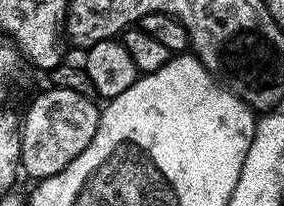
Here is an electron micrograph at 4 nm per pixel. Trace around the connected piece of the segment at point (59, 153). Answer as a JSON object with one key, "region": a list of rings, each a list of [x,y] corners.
{"region":[[[49,88],[41,92],[29,104],[29,109],[20,119],[21,158],[20,171],[30,176],[33,182],[46,180],[63,170],[83,150],[87,142],[95,138],[99,126],[101,108],[93,105],[81,92],[73,88]]]}

